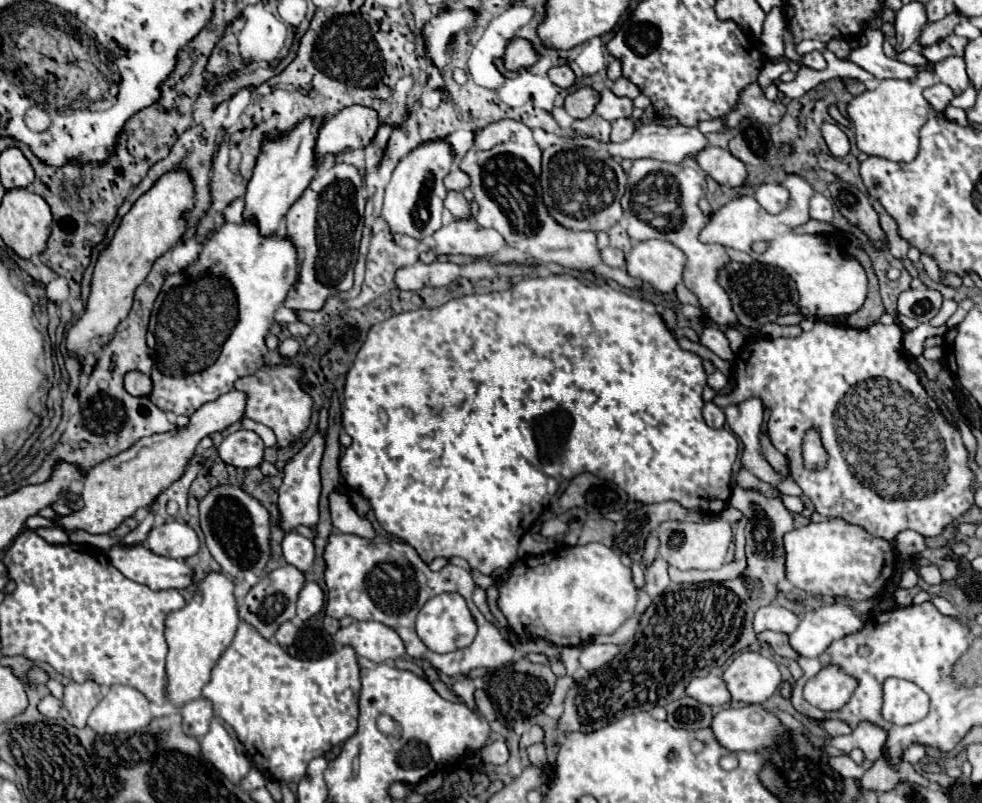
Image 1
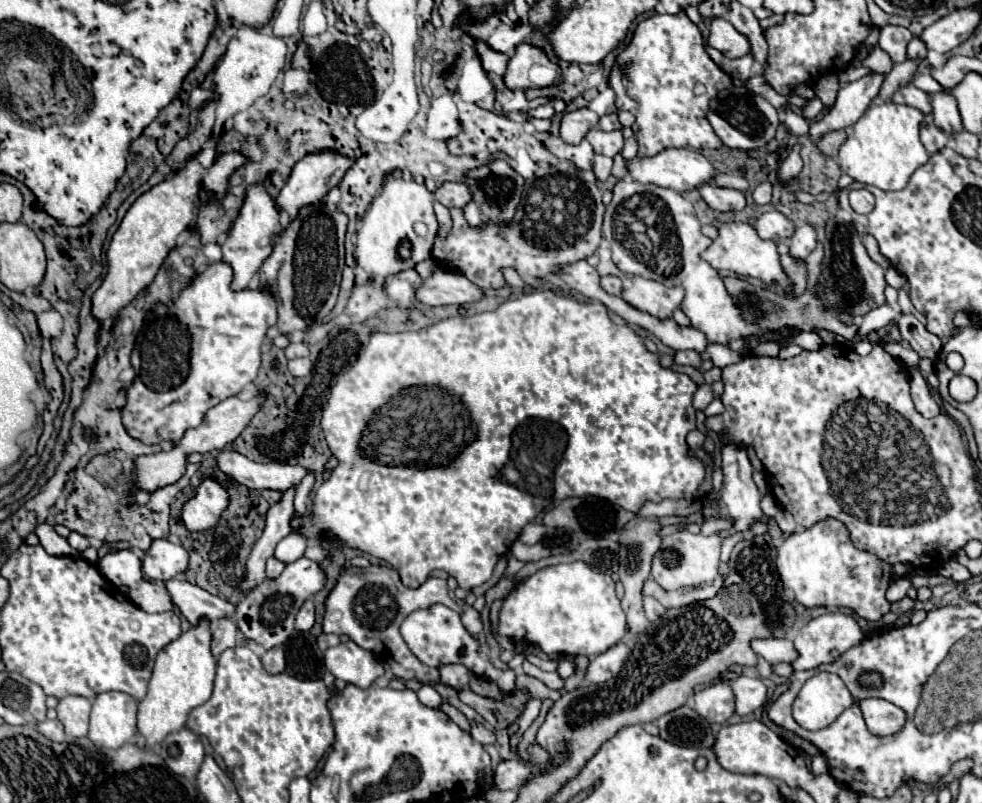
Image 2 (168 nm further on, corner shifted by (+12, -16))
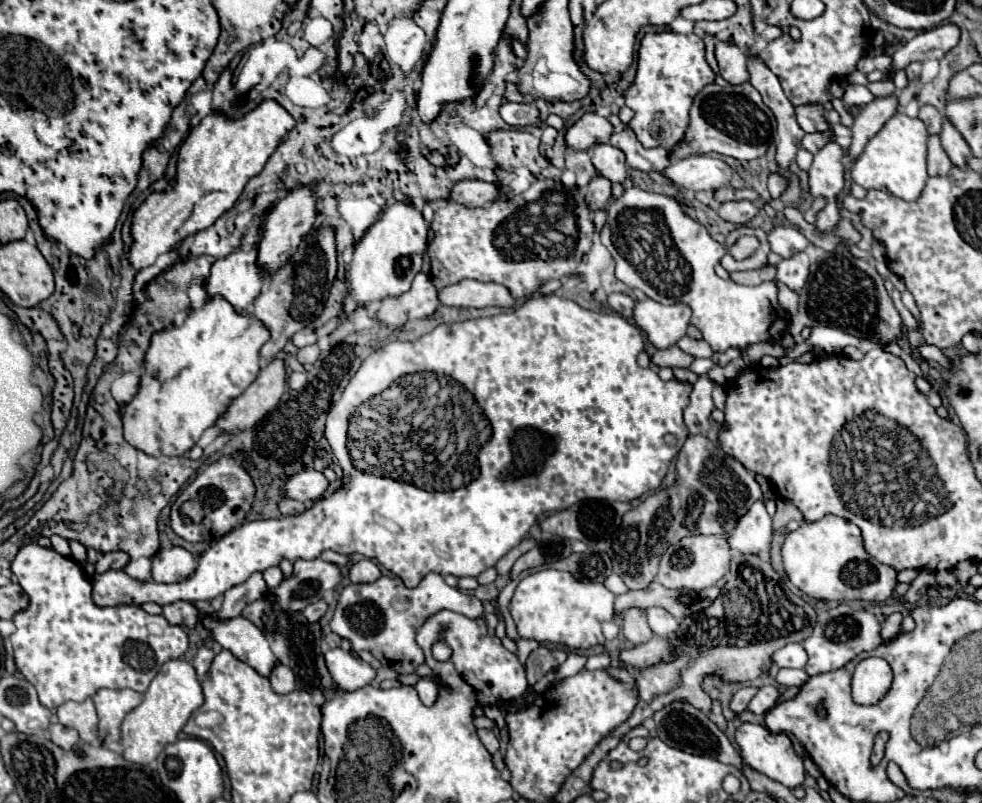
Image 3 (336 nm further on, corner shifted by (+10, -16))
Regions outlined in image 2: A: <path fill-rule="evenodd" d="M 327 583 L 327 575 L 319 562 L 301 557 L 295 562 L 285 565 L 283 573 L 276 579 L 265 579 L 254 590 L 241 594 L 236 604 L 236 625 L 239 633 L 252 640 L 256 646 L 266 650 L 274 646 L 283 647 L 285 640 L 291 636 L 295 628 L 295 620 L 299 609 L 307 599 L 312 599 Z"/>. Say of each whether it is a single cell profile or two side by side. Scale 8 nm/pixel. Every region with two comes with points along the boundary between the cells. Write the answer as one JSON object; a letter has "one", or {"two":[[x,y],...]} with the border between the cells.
{"A":"one"}

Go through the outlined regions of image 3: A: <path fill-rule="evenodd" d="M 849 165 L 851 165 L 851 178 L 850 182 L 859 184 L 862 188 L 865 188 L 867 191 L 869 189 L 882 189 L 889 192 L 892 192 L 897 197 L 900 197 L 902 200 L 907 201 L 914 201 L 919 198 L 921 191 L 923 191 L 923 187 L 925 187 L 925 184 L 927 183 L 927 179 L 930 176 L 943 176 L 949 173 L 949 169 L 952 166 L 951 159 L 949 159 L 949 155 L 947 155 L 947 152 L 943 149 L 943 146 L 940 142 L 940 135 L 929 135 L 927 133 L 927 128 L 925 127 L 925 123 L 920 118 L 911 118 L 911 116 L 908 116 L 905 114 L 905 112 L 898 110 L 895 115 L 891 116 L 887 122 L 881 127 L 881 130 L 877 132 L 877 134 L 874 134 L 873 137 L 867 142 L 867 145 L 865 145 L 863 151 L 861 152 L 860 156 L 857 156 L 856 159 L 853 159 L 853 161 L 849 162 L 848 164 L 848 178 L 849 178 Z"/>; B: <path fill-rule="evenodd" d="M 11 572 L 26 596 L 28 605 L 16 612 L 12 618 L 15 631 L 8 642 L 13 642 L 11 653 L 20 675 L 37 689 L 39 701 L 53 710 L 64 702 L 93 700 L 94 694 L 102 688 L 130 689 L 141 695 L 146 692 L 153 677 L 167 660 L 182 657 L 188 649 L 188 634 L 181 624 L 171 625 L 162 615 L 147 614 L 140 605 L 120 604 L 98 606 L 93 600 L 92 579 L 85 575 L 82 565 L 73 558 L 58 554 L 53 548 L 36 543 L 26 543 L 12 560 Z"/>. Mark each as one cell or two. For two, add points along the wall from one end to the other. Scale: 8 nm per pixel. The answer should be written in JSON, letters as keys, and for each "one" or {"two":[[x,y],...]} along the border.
{"A":{"two":[[929,135],[926,138],[926,169],[929,176]]},"B":"one"}

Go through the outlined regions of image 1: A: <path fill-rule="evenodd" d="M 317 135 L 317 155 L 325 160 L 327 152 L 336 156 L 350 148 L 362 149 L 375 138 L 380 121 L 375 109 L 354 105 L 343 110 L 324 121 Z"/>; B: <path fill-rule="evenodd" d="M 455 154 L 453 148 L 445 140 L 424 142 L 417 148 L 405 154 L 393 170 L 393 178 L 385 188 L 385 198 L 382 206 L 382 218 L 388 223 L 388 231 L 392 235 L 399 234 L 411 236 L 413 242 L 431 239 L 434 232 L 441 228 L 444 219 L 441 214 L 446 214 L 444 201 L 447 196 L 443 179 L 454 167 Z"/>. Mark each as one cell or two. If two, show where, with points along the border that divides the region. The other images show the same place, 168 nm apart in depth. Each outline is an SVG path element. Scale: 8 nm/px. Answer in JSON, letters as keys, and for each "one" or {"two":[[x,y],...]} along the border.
{"A":"one","B":"one"}

